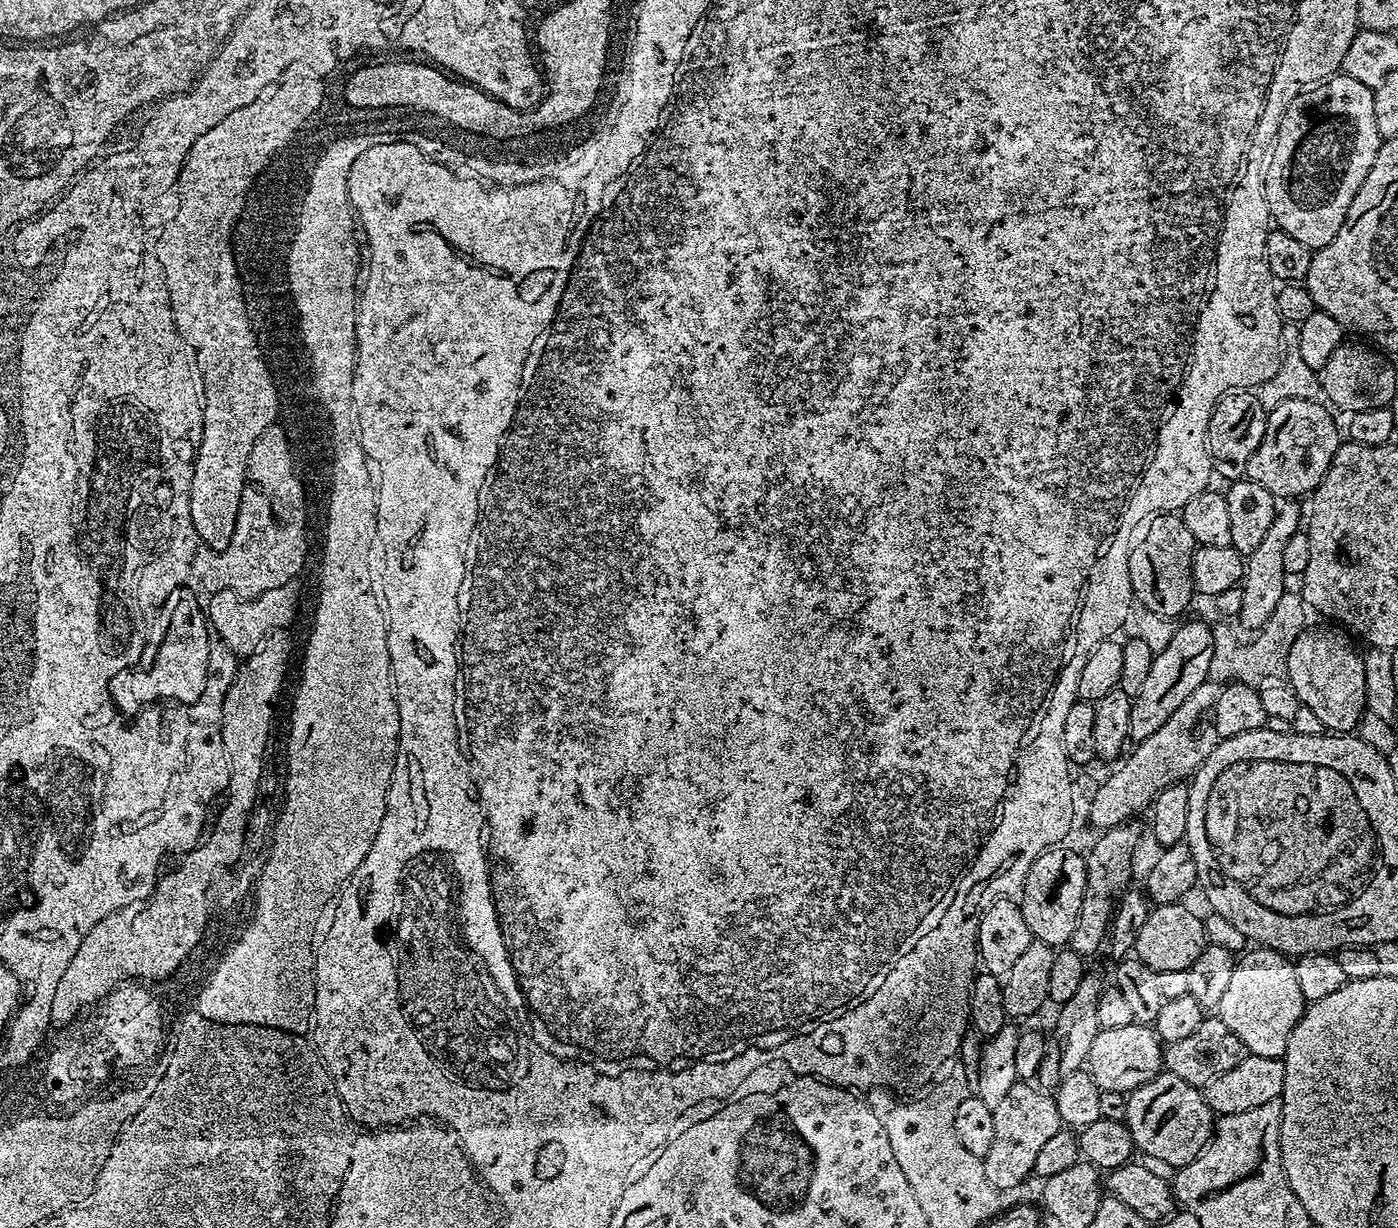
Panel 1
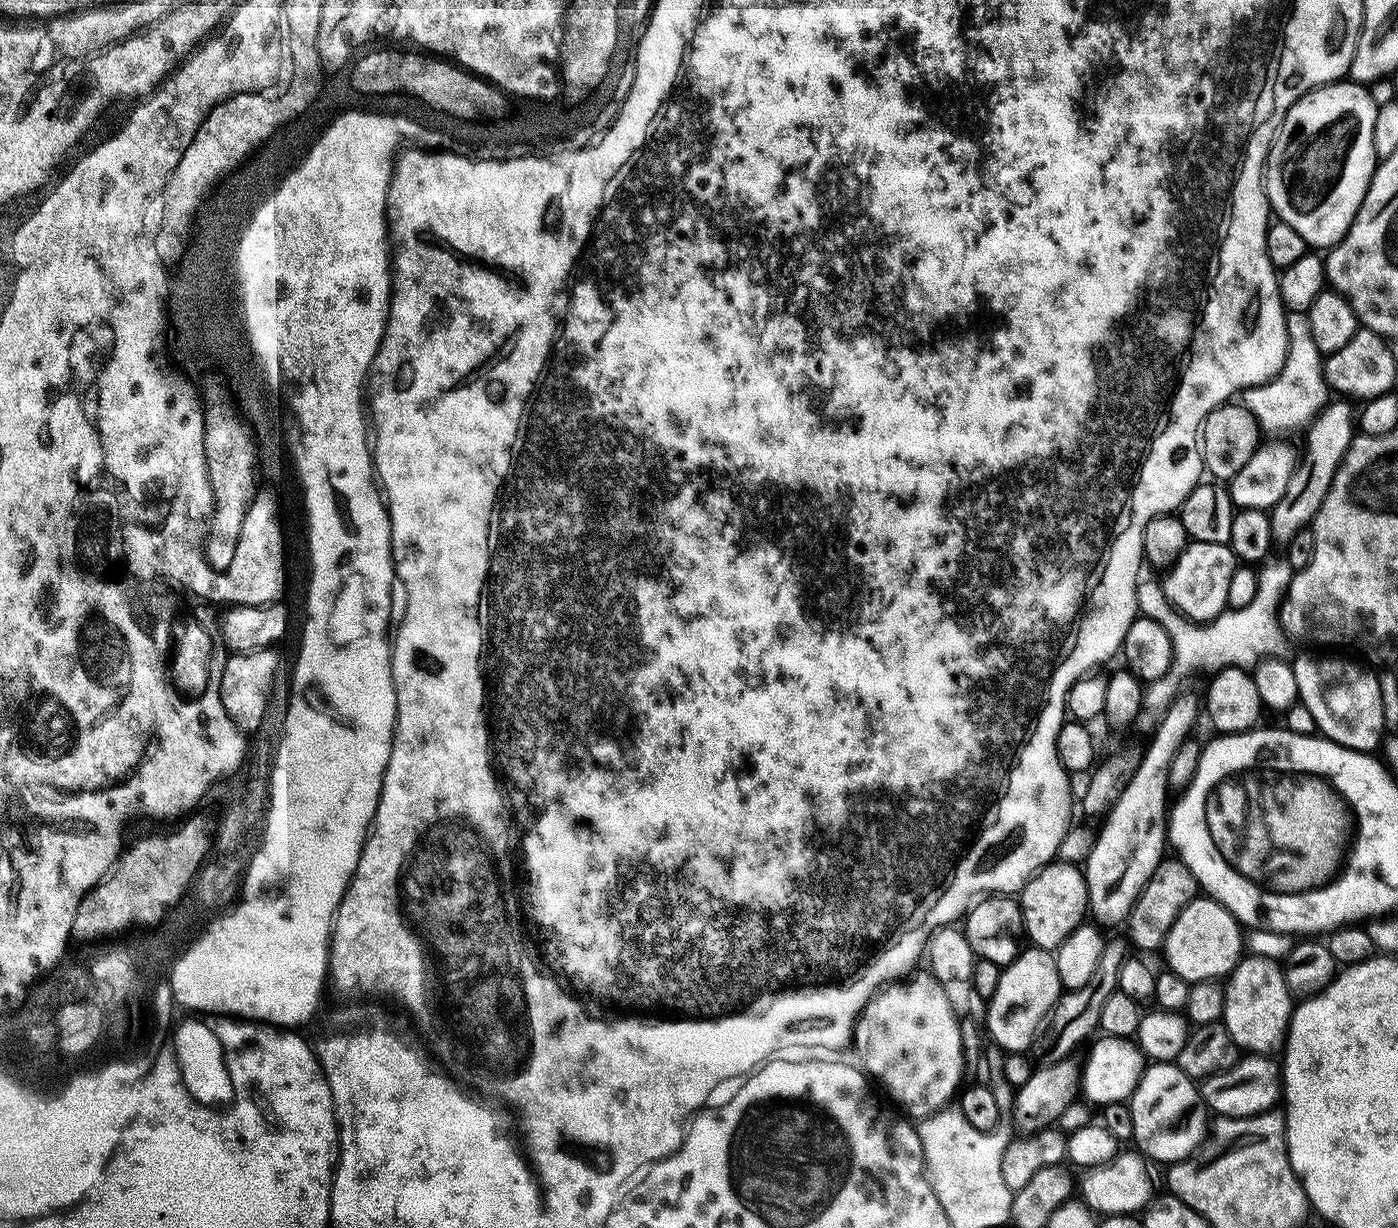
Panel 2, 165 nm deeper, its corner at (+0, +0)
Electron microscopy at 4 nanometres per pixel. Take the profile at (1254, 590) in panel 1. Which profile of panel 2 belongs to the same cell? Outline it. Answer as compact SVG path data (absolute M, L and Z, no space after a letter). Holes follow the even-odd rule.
M1329 403L1315 420L1307 425L1308 441L1304 444L1304 452L1302 448L1296 469L1292 471L1290 486L1286 486L1286 494L1282 494L1279 502L1270 509L1273 541L1286 542L1294 538L1298 530L1309 527L1334 482L1334 474L1354 435L1354 410L1352 414L1352 408L1348 405L1351 403L1340 403L1344 404Z

